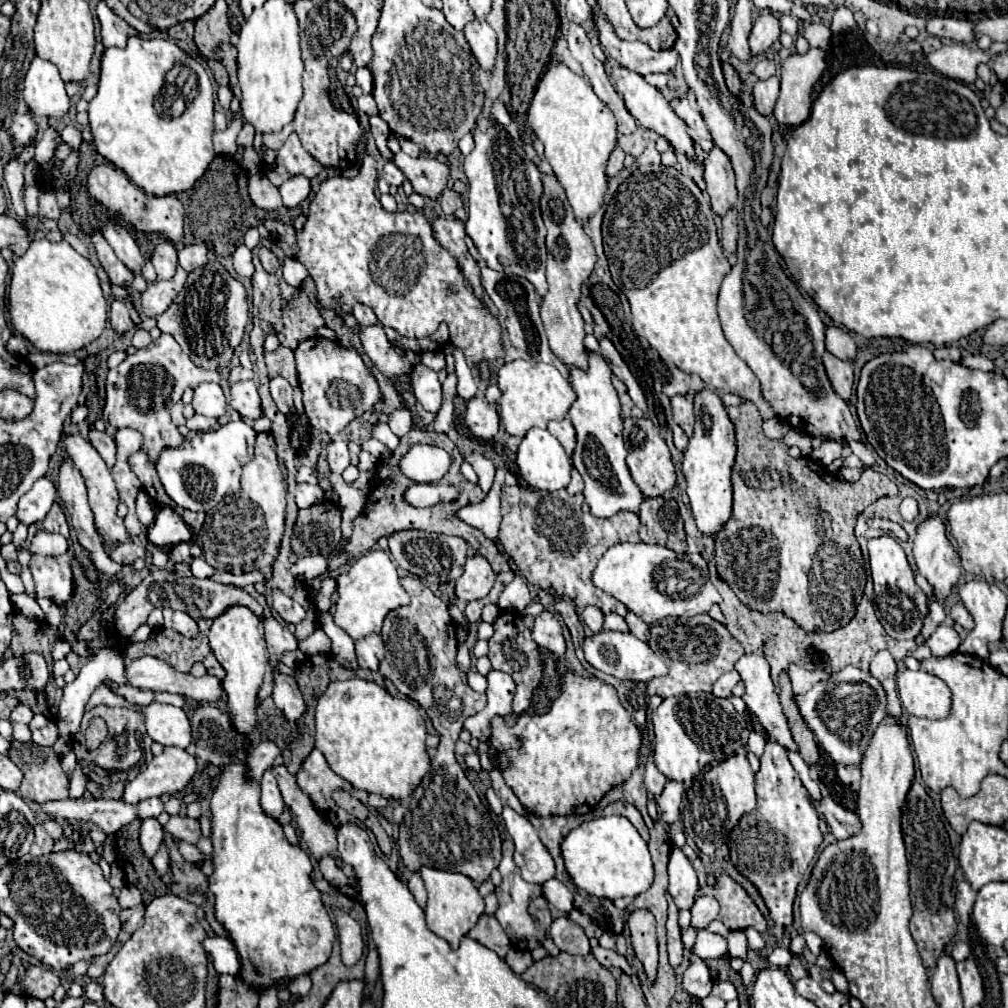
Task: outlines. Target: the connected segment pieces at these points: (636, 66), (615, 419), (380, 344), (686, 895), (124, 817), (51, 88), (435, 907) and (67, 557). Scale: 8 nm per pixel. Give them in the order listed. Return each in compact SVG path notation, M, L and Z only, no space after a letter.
M599 5L593 7L593 21L597 25L597 33L599 33L599 41L601 41L603 51L607 53L607 57L615 59L619 65L623 65L639 75L667 73L675 67L675 63L679 59L675 49L653 51L645 43L639 43L639 41L637 43L621 41L615 35L611 21L607 19L607 15L601 11Z
M589 353L589 369L571 369L571 379L573 389L577 393L577 401L569 411L569 419L577 429L577 449L571 461L585 481L583 495L591 507L591 513L595 517L613 517L619 511L639 513L643 493L631 479L631 473L625 463L627 447L621 439L623 421L619 417L621 407L617 391L611 385L611 367L599 355Z
M377 325L363 327L359 339L365 349L365 355L377 365L377 369L385 377L395 377L401 373L409 373L413 369L405 353L387 339L383 327L377 327Z
M673 849L669 857L669 893L677 909L691 909L697 895L697 875L681 849Z
M91 795L81 799L65 799L65 801L45 801L41 811L55 821L69 819L85 819L99 825L107 835L117 833L123 825L131 823L137 817L135 805L125 805L123 801L105 801L95 799Z
M35 57L25 75L25 103L35 115L63 117L69 111L65 83L53 63Z
M421 869L419 873L425 881L427 887L427 907L425 907L425 917L427 917L427 925L429 929L443 937L453 949L459 947L461 939L477 925L477 921L481 919L481 915L485 913L485 901L479 895L475 883L461 875L461 873L445 873L445 871L437 871L437 869Z
M73 545L65 555L35 555L31 553L29 569L33 573L35 589L39 597L51 599L57 607L63 607L73 597Z

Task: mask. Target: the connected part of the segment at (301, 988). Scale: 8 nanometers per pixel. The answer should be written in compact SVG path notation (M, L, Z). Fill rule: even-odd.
M301 975L301 977L297 977L297 979L291 981L289 991L291 991L295 997L303 997L303 995L307 995L307 993L311 991L311 987L313 987L311 977L309 977L309 975Z

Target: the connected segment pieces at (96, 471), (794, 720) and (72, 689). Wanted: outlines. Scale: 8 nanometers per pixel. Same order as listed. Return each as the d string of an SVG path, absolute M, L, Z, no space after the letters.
M69 435L65 439L65 453L73 459L75 467L81 471L81 475L85 479L85 485L87 485L87 491L89 491L89 505L91 505L91 511L95 515L95 525L97 525L103 541L109 541L109 545L113 545L113 541L129 541L131 537L125 531L123 519L117 515L119 491L115 487L115 481L113 481L111 471L107 469L105 461L99 457L99 453L93 449L93 445L79 435Z
M785 673L781 675L779 685L781 685L781 695L779 695L781 707L783 707L783 713L787 717L787 723L789 723L793 741L797 743L799 755L803 757L803 761L807 765L815 765L819 761L819 749L817 749L817 743L815 743L813 733L809 733L809 729L805 729L805 723L801 721L801 715L797 713L797 705L793 705L791 681L789 681L789 677Z
M101 647L97 655L93 655L79 671L77 679L63 689L63 699L59 705L59 721L57 729L63 739L73 739L79 731L83 707L89 701L91 693L99 683L107 677L113 681L121 681L123 657L113 647Z

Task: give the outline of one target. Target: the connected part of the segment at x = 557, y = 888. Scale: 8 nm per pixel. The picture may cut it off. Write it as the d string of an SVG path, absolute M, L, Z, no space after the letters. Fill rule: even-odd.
M553 879L553 881L547 881L545 885L543 885L543 895L545 895L545 899L553 905L553 907L557 907L563 915L569 915L575 907L573 907L573 893L561 883L561 881L557 881L557 879Z

